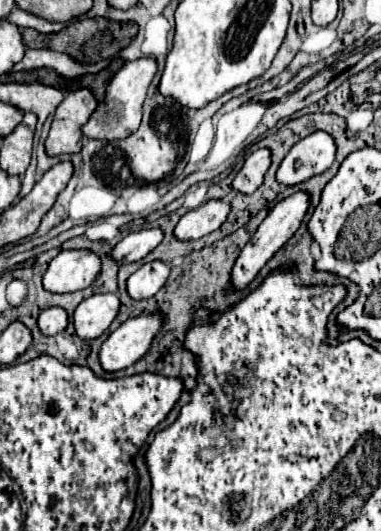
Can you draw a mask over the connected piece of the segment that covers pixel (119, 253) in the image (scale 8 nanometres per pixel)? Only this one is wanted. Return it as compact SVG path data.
M146 229L146 231L134 231L126 235L110 253L118 265L134 263L144 259L158 243L162 241L162 231L160 229Z

